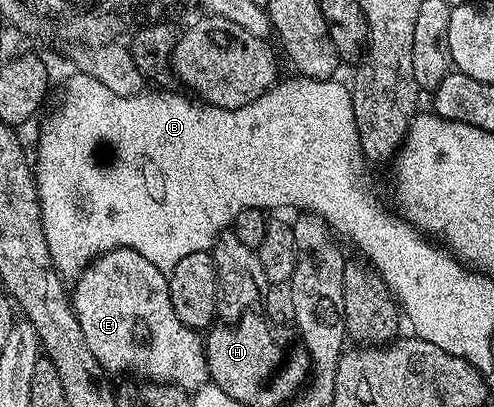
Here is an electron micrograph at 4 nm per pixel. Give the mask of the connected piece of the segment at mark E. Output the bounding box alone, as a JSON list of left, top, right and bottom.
[69,248,209,390]

